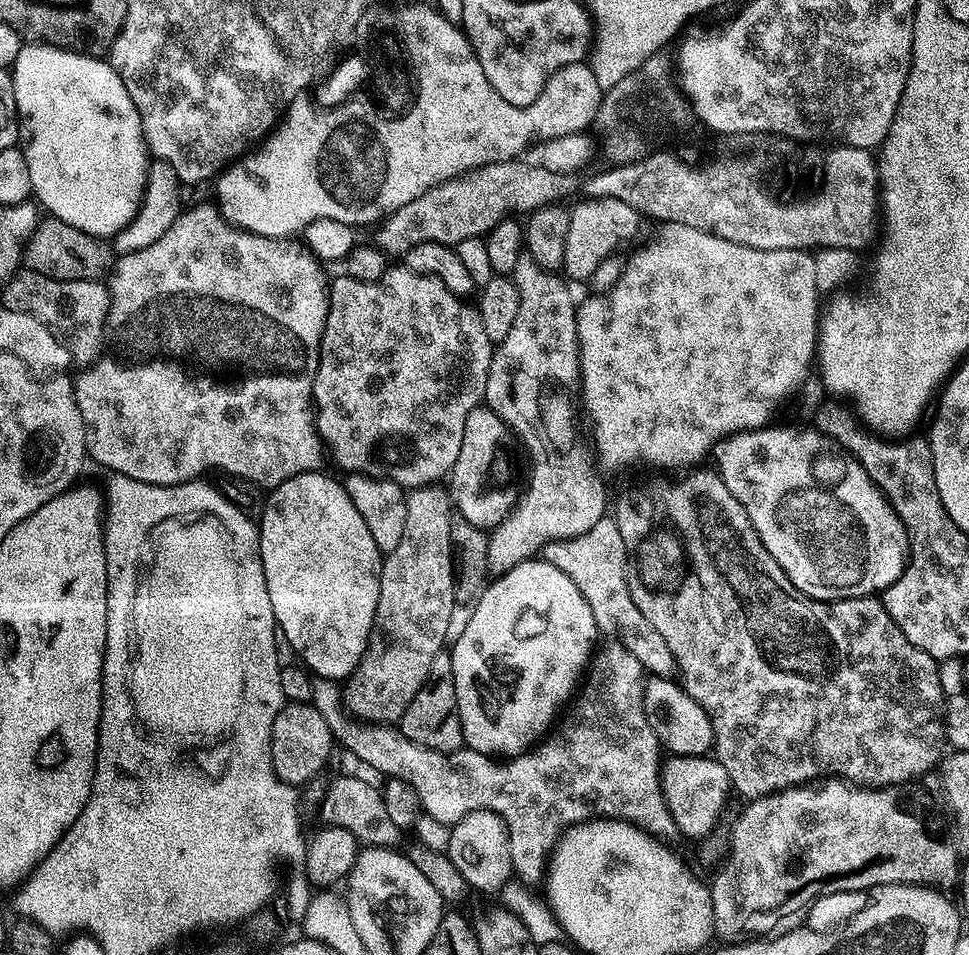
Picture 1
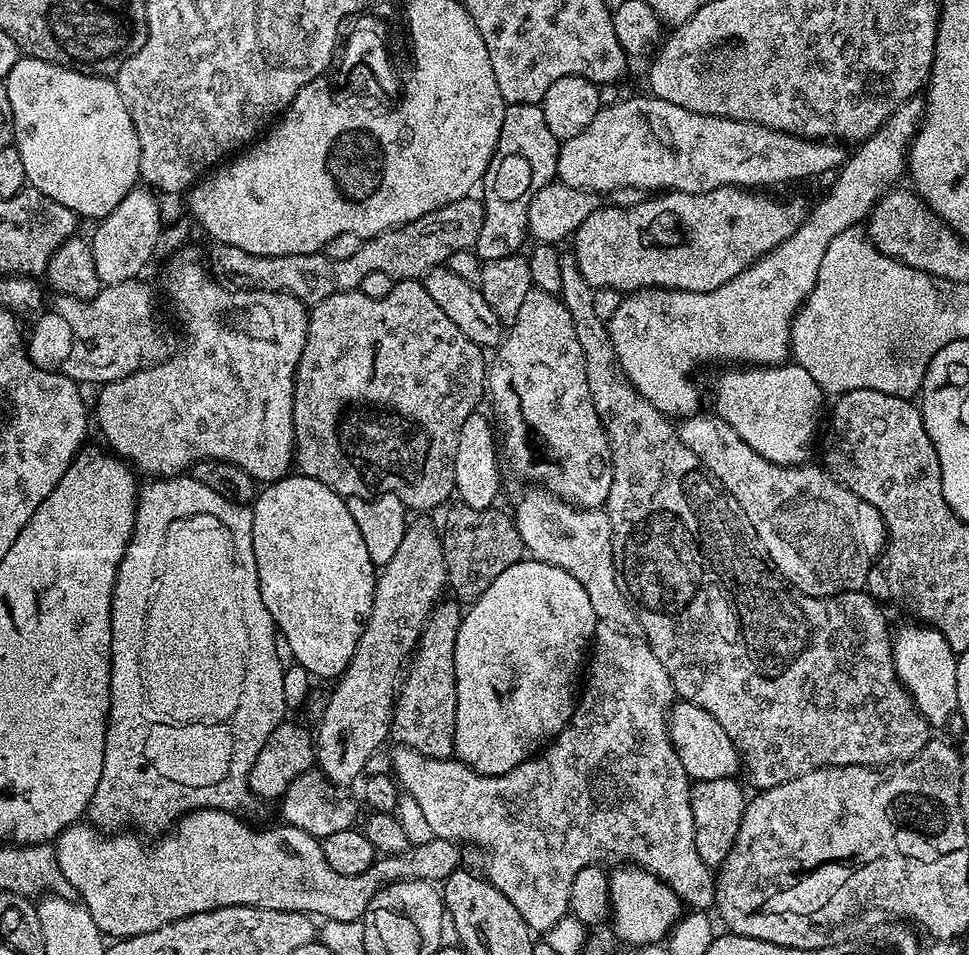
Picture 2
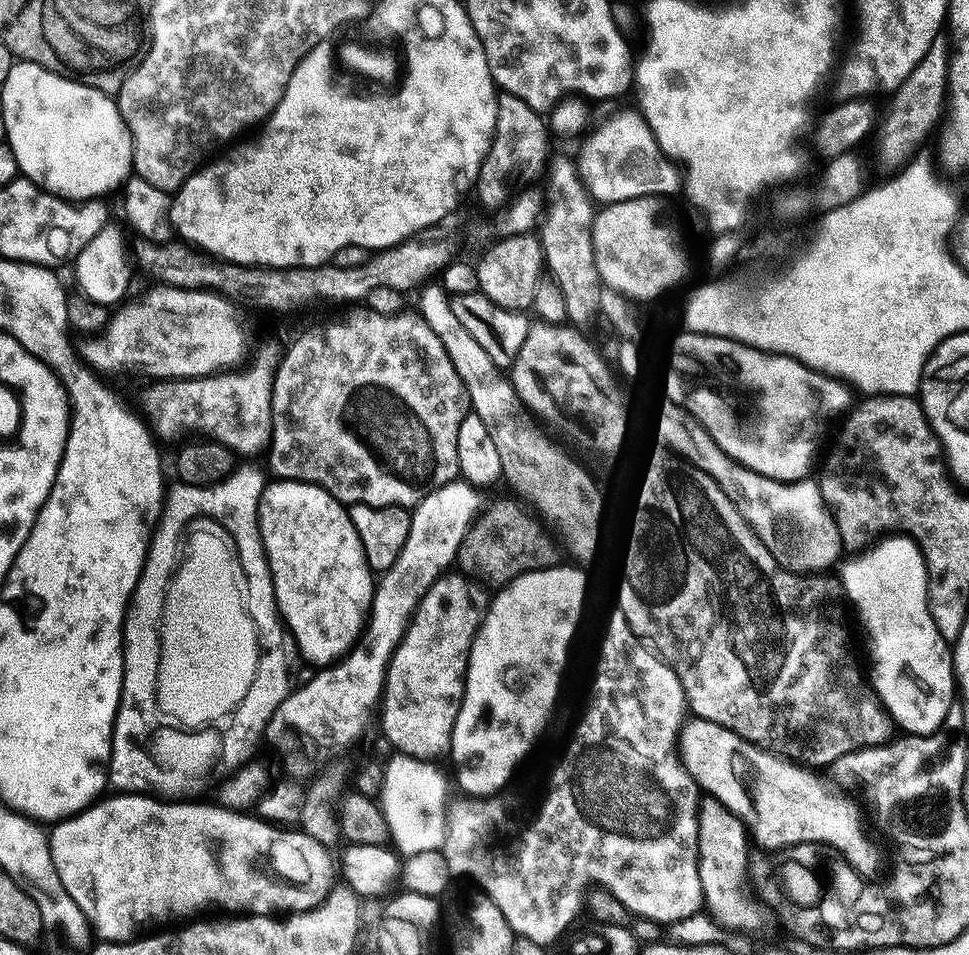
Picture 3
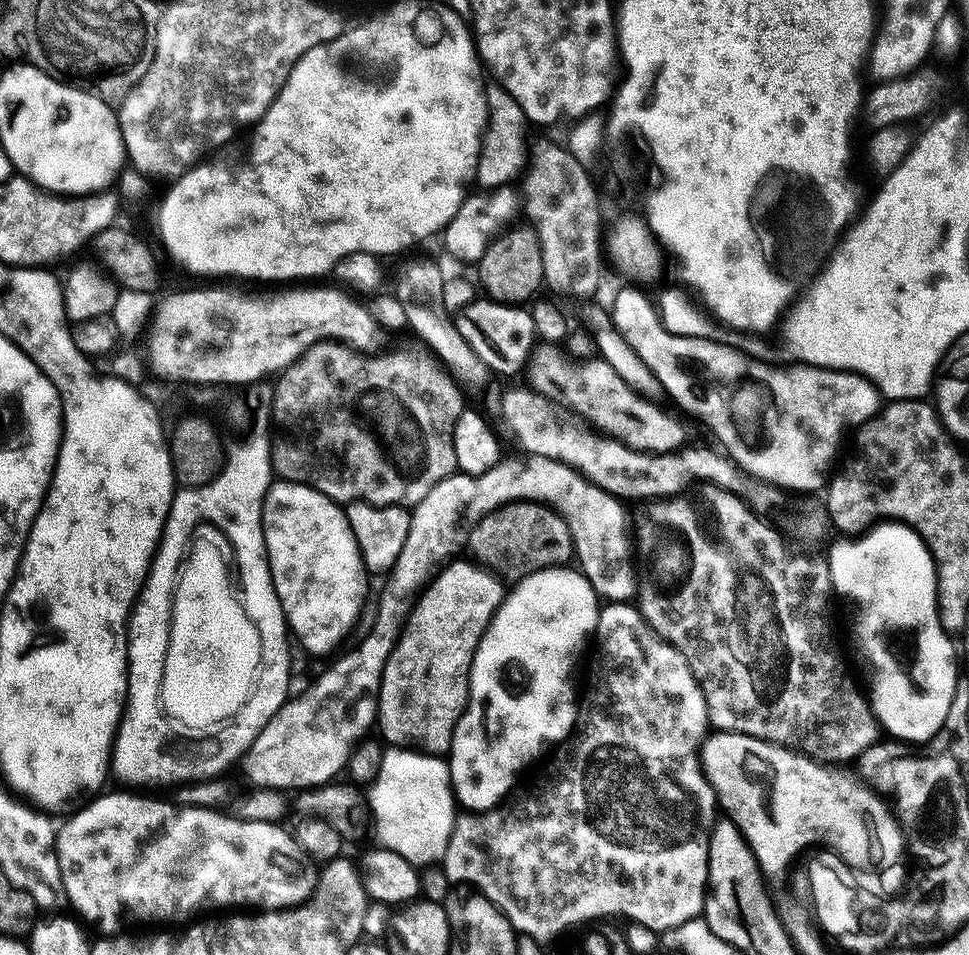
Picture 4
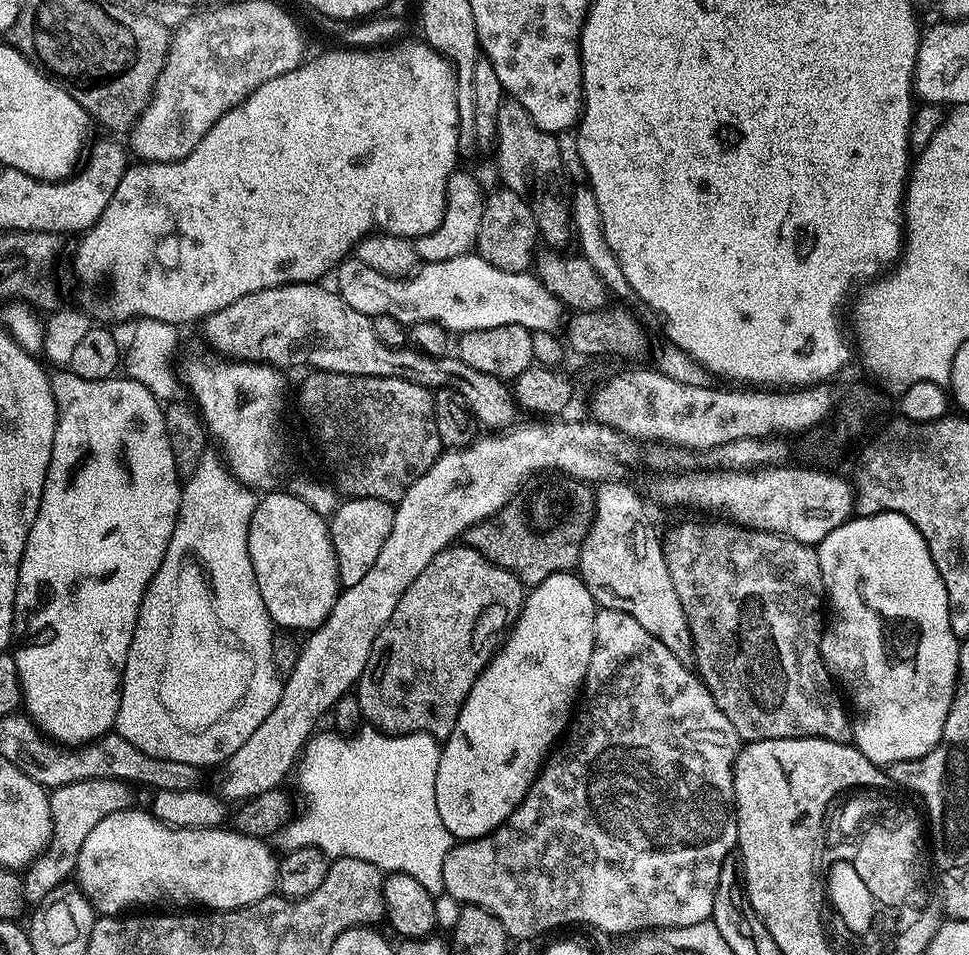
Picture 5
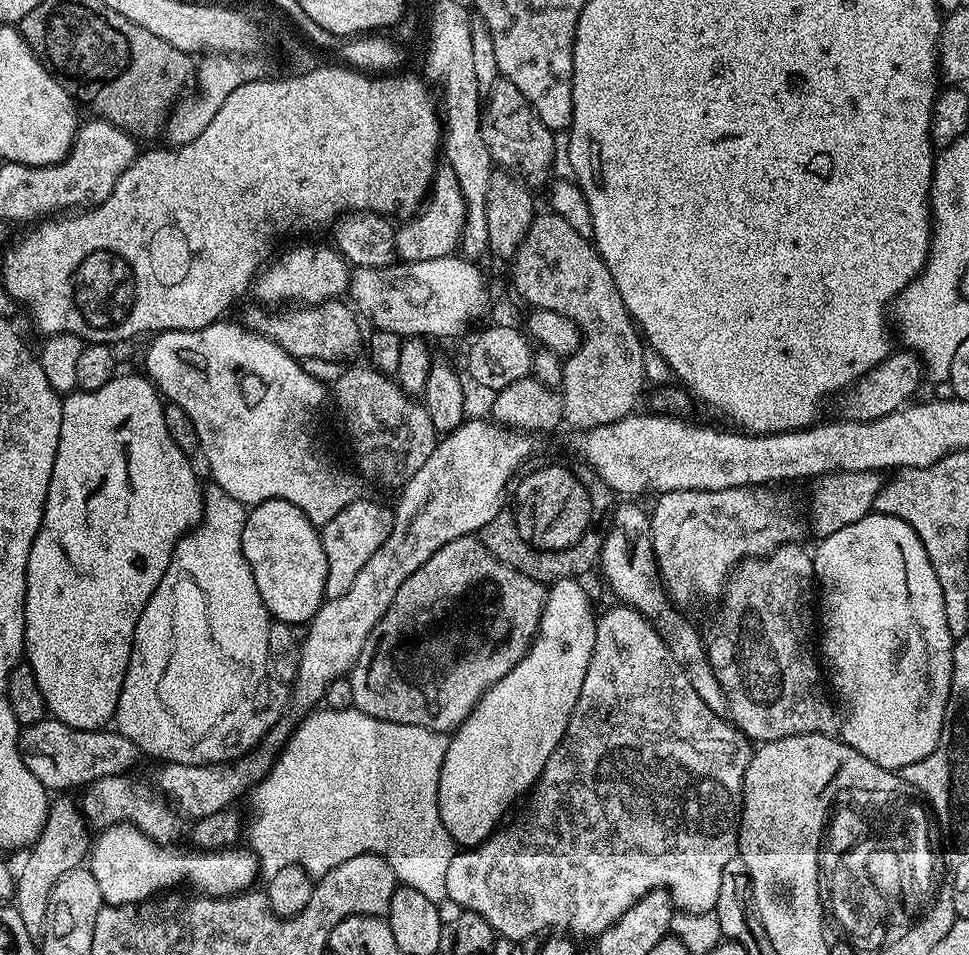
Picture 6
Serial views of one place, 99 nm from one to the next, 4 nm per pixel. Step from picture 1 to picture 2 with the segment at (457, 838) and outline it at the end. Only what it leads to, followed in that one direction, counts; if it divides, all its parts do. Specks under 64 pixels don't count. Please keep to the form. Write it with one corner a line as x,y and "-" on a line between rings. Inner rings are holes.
199,808
196,812
181,816
170,831
161,835
157,839
161,840
149,848
139,840
139,835
131,831
98,834
91,823
77,822
56,837
54,855
63,883
69,884
77,892
75,895
79,903
84,905
90,918
94,918
94,922
108,938
146,934
150,930
158,930
172,920
181,920
196,912
229,908
235,904
283,912
303,912
316,918
338,922
363,921
369,902
384,885
393,884
396,880
443,882
462,864
461,845
457,841
434,838
425,844
412,846
397,856
381,855
362,874
347,876
338,874
338,870
330,870
330,862
326,862
326,854
317,837
308,836
302,830
287,826
264,828
261,832
255,832
238,817
239,815
230,812
221,812
219,808

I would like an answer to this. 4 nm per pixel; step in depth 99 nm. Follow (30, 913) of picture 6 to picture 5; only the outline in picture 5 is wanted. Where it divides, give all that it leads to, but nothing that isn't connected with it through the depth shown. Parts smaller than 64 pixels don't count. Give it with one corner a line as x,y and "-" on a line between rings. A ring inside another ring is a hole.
116,777
86,778
82,781
70,782
60,788
48,792
50,802
50,818
52,819
52,836
44,853
29,865
24,880
24,899
35,906
50,894
50,890
61,887
64,880
73,875
78,860
78,850
86,840
90,830
102,822
102,818
110,818
110,814
124,812
127,808
137,807
137,789
125,780
-
28,875
28,876
27,876

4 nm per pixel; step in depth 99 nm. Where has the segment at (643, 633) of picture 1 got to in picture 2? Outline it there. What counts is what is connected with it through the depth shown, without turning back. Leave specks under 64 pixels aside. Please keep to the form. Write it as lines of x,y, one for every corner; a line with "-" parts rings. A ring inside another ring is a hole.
536,486
516,504
514,519
527,555
543,564
558,566
570,574
586,590
590,606
594,606
597,620
614,622
619,628
637,627
636,610
632,607
616,574
612,531
607,511
599,508
578,508
555,496
553,492

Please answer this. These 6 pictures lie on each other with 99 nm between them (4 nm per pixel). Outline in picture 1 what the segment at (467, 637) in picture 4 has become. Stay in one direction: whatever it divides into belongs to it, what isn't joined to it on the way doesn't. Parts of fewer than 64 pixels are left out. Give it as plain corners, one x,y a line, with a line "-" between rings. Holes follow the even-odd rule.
442,651
434,658
428,681
422,690
418,690
418,694
414,694
410,706
406,706
398,721
398,731
410,738
410,742
418,742
418,746
426,746
435,752
458,752
465,747
462,722
458,714
458,698
454,690
451,651

